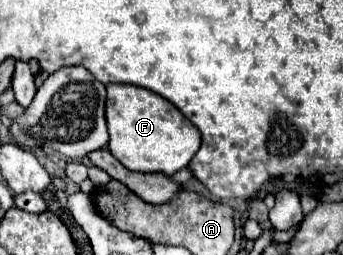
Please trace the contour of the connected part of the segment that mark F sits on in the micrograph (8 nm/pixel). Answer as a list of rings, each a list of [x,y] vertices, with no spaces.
[[[107,85],[107,125],[109,125],[109,151],[131,171],[141,173],[167,173],[173,175],[181,167],[189,165],[193,155],[201,147],[199,129],[167,99],[161,95],[135,87],[135,85]]]

